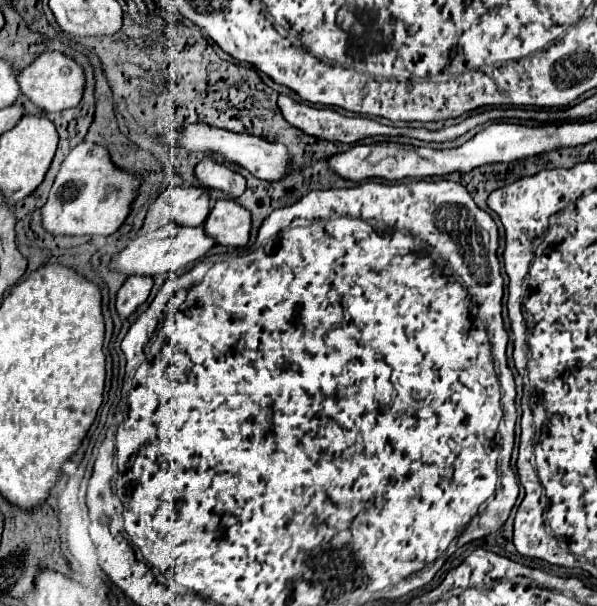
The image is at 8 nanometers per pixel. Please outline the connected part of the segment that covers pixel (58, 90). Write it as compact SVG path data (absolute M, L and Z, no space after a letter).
M43 52L33 64L17 72L17 84L23 96L27 96L43 112L61 112L79 104L83 94L83 68L61 52Z

